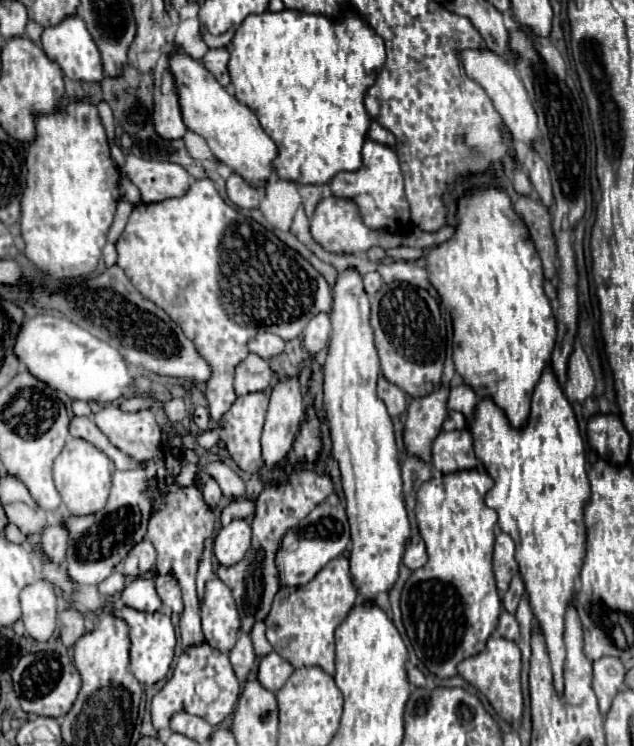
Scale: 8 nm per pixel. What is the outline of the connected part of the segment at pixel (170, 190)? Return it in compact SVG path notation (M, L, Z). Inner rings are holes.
M131 153L127 155L121 171L139 189L143 203L183 197L191 185L191 177L181 165L165 161L143 161Z

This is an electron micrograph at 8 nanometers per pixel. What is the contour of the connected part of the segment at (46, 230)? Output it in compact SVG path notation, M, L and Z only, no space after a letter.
M75 101L51 115L35 115L35 139L27 151L27 187L21 199L21 235L25 241L25 255L31 263L57 279L75 279L95 271L107 231L119 203L119 169L109 153L107 135L91 103Z

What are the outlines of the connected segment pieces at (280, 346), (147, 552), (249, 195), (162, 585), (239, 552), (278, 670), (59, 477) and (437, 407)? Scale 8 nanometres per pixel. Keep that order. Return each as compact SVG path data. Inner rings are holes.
M259 333L247 343L247 349L249 353L255 353L263 359L271 359L285 349L285 341L273 333Z
M143 539L141 543L133 545L133 549L127 553L125 559L119 561L119 565L115 567L115 571L127 575L127 577L141 577L147 575L153 567L155 567L155 547L151 545L151 541Z
M233 173L227 179L227 197L241 209L257 209L259 207L259 193L253 189L243 177Z
M159 575L155 579L155 585L157 585L157 593L159 593L163 605L167 609L171 609L173 613L181 613L183 601L181 601L181 589L177 585L177 579L173 575Z
M235 519L221 527L215 537L215 557L221 565L235 565L251 547L251 525L245 519Z
M271 651L265 657L261 657L257 679L261 681L261 685L265 685L265 689L279 691L283 683L291 677L291 673L293 673L293 665L287 659L283 659L279 653Z
M77 437L65 443L63 451L57 455L55 465L53 465L53 477L55 477L57 491L61 493L63 503L73 515L89 515L105 507L109 485L111 485L111 475L113 475L111 459L101 449L97 449L93 443L85 439L77 439Z
M439 387L429 397L413 399L407 409L403 443L407 453L423 463L431 463L431 443L447 417L447 395L449 387Z

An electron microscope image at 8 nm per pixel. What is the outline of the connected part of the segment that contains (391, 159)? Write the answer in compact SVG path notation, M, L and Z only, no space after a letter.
M367 139L361 151L361 159L363 163L357 171L341 171L333 177L333 195L349 197L357 201L357 207L361 209L361 217L365 225L369 225L371 229L389 229L399 235L409 231L411 229L409 205L403 191L403 177L401 177L397 153L387 145Z

